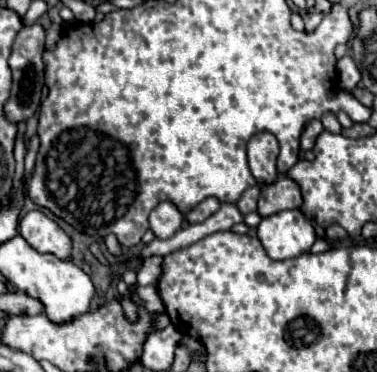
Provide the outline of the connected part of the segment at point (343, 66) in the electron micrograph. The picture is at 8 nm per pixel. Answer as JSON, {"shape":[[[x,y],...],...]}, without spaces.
{"shape":[[[348,55],[338,61],[338,81],[340,81],[340,89],[348,93],[352,93],[360,81],[360,71],[352,61],[352,57]]]}

